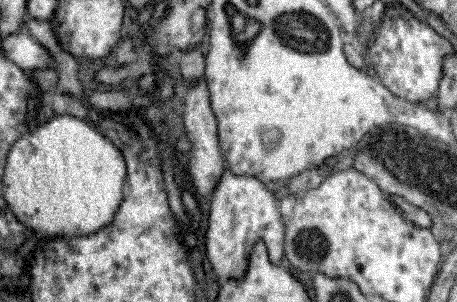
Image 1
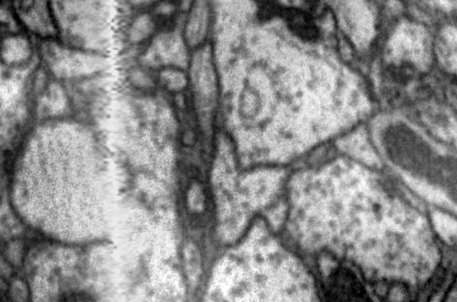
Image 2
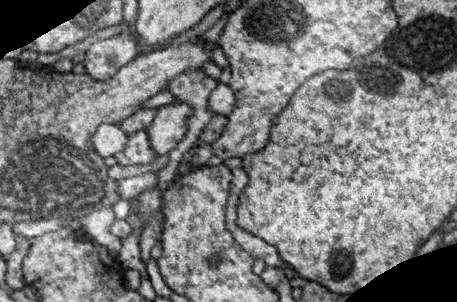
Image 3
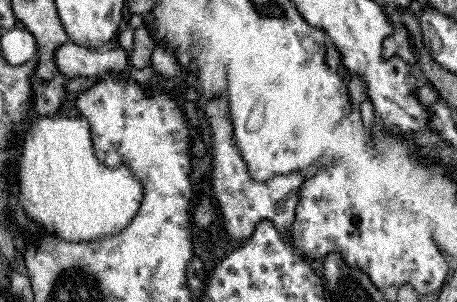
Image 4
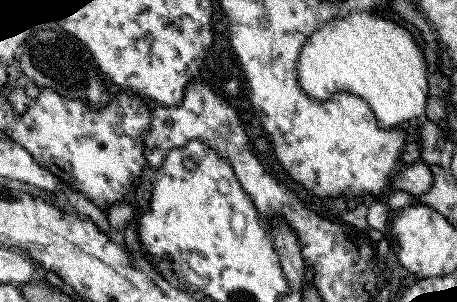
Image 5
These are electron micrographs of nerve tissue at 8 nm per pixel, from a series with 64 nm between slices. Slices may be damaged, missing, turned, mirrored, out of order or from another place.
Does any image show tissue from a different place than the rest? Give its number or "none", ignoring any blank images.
3

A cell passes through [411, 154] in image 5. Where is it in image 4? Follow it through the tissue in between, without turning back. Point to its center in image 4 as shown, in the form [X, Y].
[77, 85]

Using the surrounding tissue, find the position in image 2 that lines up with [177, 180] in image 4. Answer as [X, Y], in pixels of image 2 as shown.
[171, 168]

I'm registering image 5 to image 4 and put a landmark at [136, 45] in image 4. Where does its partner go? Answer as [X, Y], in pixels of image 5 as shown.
[361, 217]

